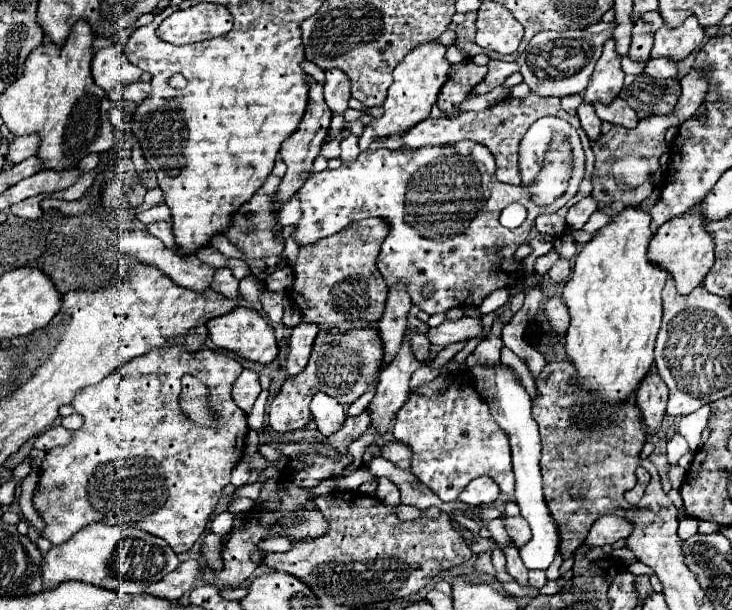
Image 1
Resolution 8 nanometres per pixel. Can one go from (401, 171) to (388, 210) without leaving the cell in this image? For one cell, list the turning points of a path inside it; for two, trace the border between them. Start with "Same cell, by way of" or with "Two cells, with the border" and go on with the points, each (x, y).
Same cell, by way of (390, 192)

